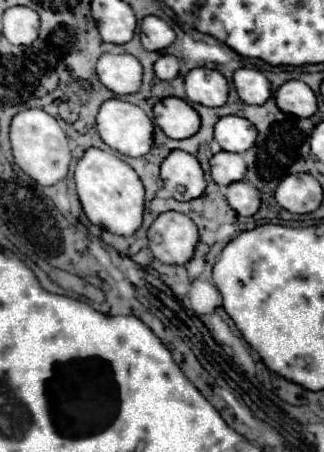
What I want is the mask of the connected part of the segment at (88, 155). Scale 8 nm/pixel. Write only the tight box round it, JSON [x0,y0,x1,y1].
[74,148,144,236]

